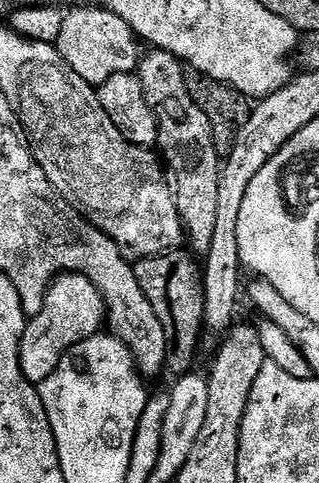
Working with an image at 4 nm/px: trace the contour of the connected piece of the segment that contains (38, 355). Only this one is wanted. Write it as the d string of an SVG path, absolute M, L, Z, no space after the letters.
M63 273L54 280L45 293L45 305L39 311L39 315L28 318L25 330L21 336L21 370L27 380L35 386L40 386L61 365L62 359L69 349L79 343L83 343L88 337L96 337L102 332L106 324L107 314L105 304L99 295L97 288L80 273Z

